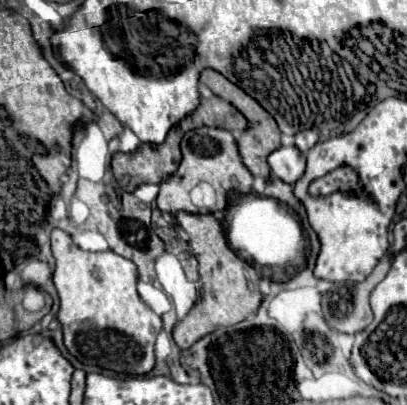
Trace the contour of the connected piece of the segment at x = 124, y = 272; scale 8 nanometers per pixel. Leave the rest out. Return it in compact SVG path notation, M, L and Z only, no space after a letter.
M63 230L51 232L51 248L55 256L53 282L61 300L59 322L67 350L87 366L149 374L155 366L155 340L163 322L137 292L137 266L113 250L85 252Z

